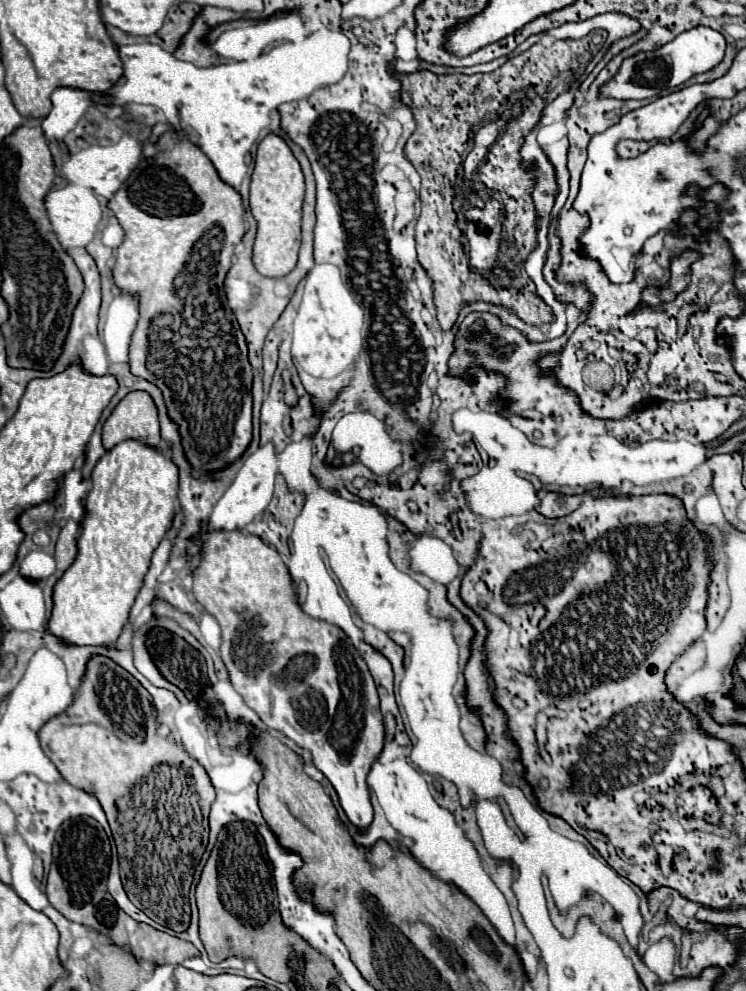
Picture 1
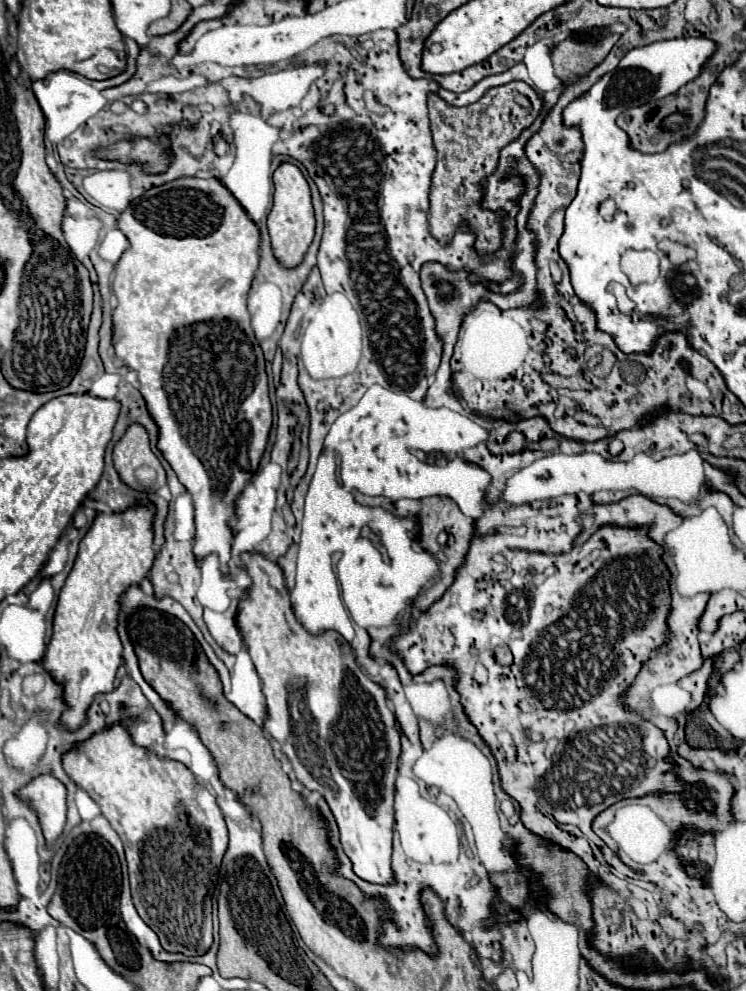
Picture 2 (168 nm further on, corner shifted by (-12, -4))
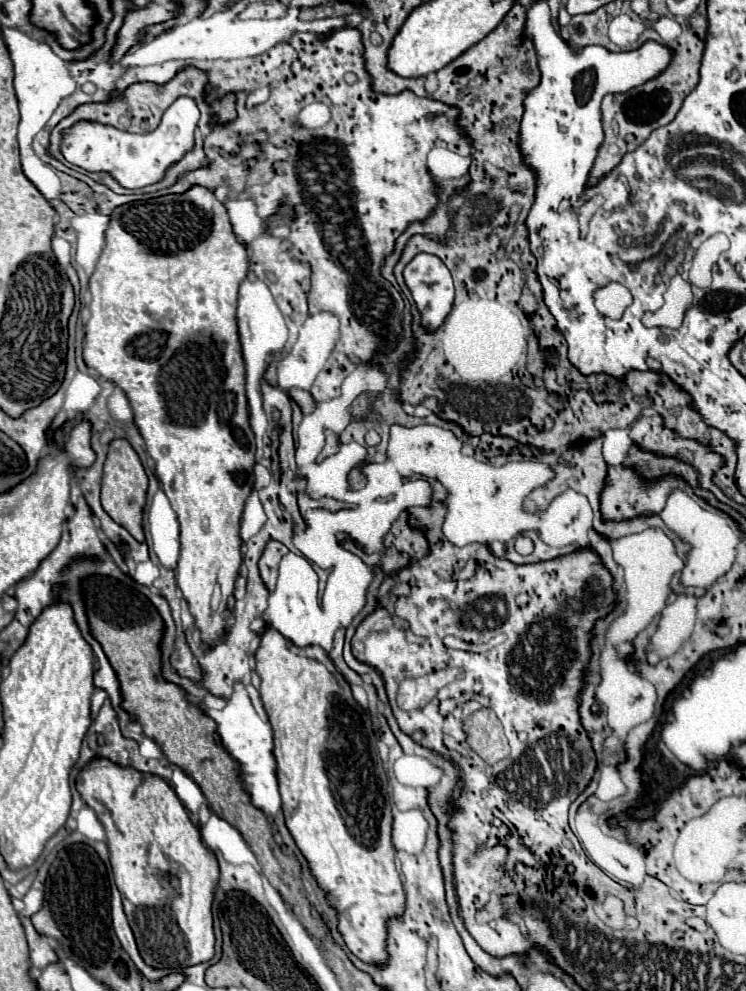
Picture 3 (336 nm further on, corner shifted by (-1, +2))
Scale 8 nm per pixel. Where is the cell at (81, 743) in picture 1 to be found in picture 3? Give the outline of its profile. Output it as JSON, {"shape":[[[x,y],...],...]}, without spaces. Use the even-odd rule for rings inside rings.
{"shape":[[[94,758],[76,776],[76,790],[86,806],[96,812],[106,830],[116,886],[122,894],[124,912],[134,930],[142,958],[154,968],[168,968],[172,972],[182,972],[192,964],[210,960],[214,956],[210,908],[218,880],[218,860],[204,844],[198,826],[190,820],[186,806],[170,784],[156,774],[146,774],[132,766],[120,766],[110,758]]]}

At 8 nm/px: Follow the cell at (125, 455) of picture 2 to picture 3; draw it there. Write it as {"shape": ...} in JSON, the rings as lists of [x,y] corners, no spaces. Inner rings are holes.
{"shape":[[[116,438],[110,442],[108,456],[104,462],[104,478],[102,478],[102,506],[104,510],[122,526],[126,526],[136,540],[144,540],[142,530],[142,510],[146,504],[146,490],[148,490],[148,476],[144,466],[126,438]]]}

